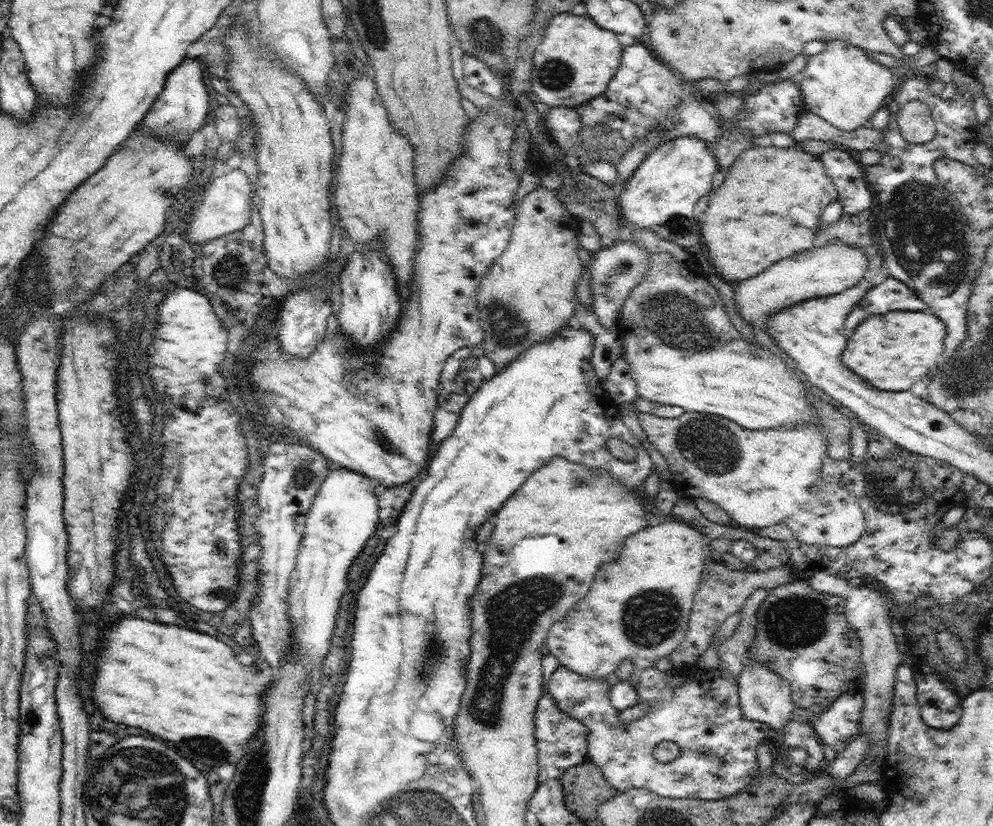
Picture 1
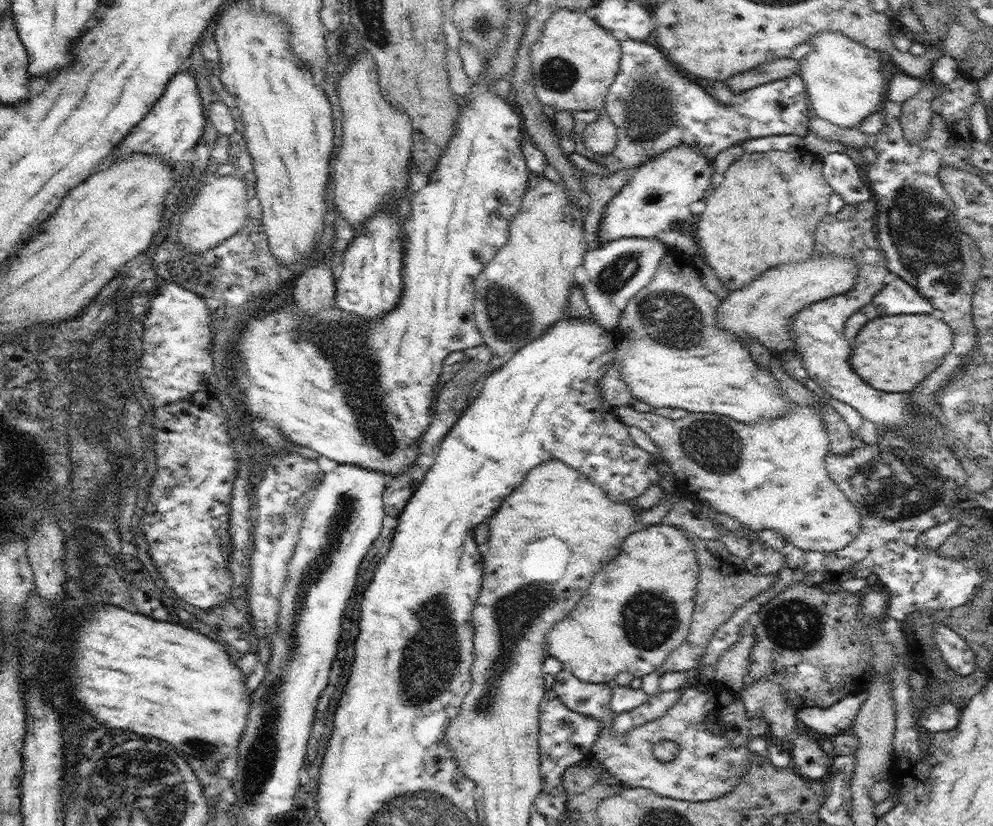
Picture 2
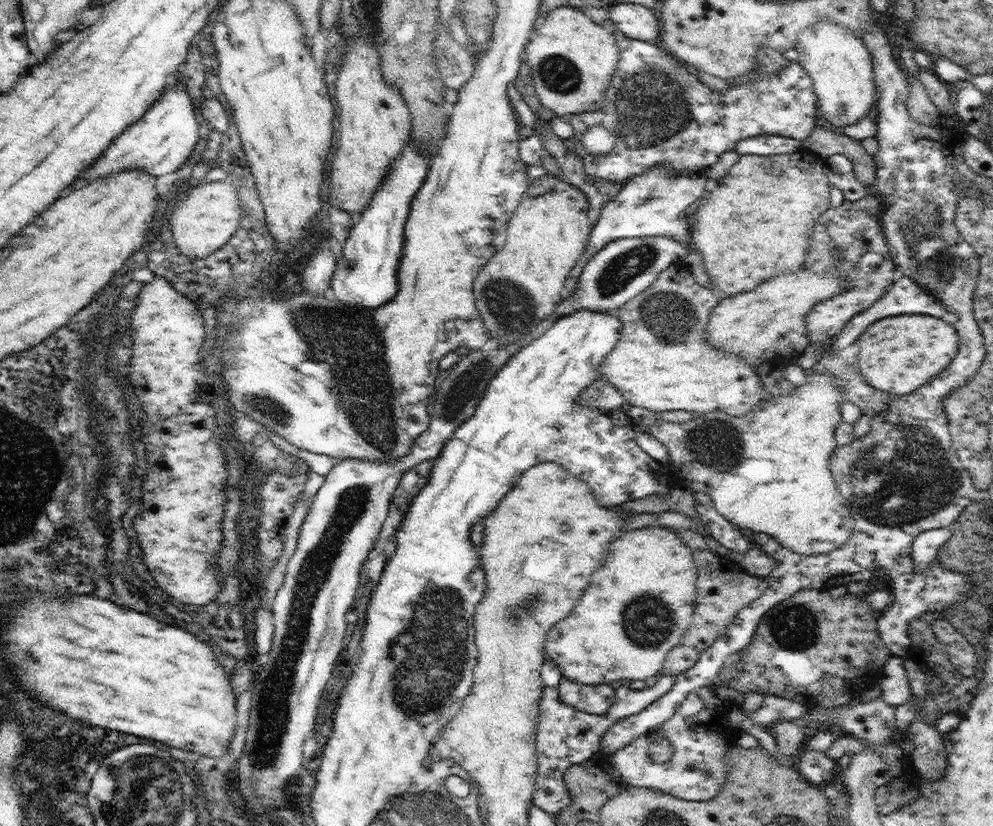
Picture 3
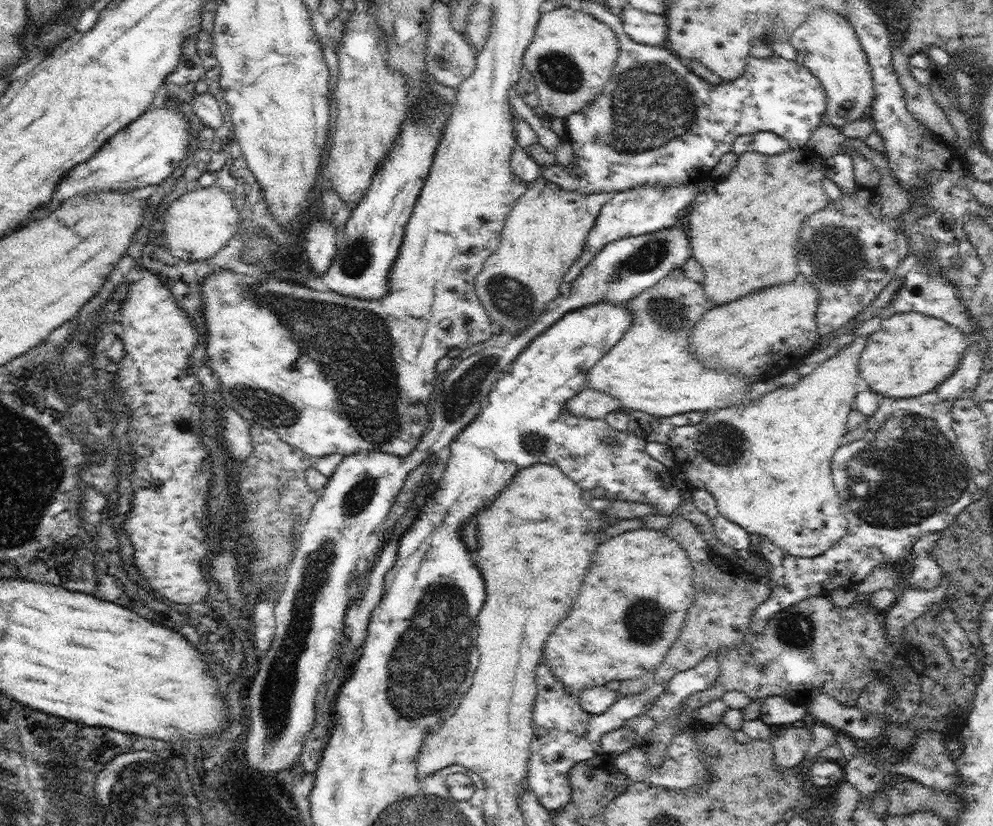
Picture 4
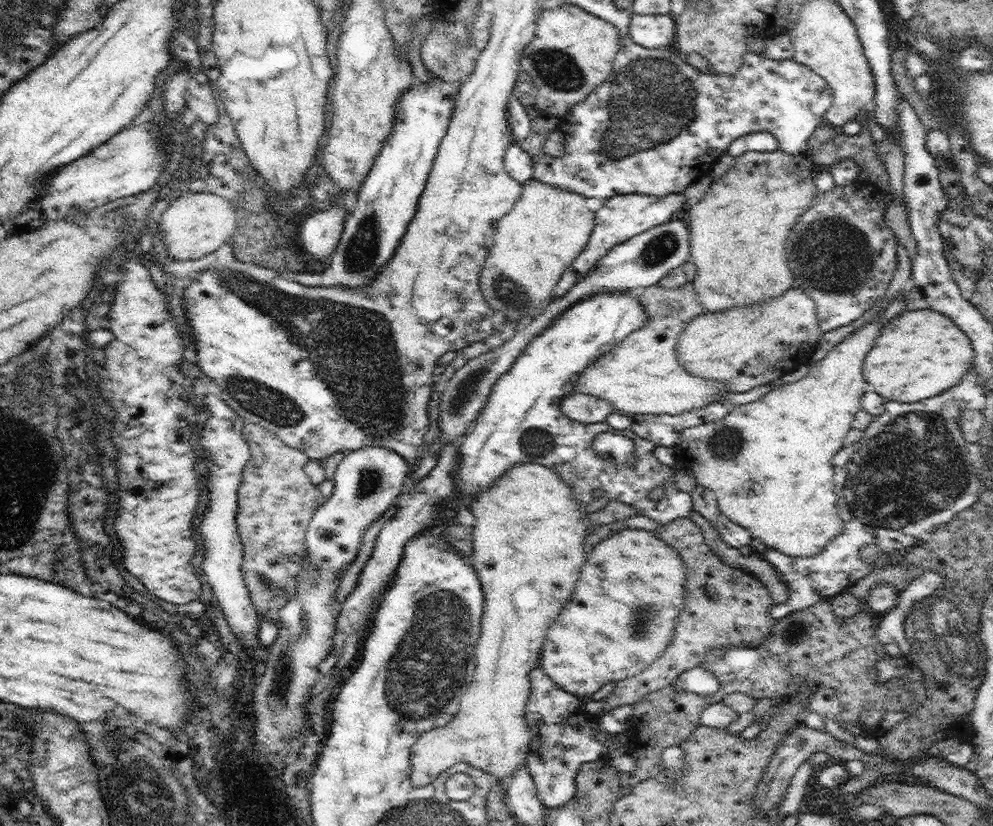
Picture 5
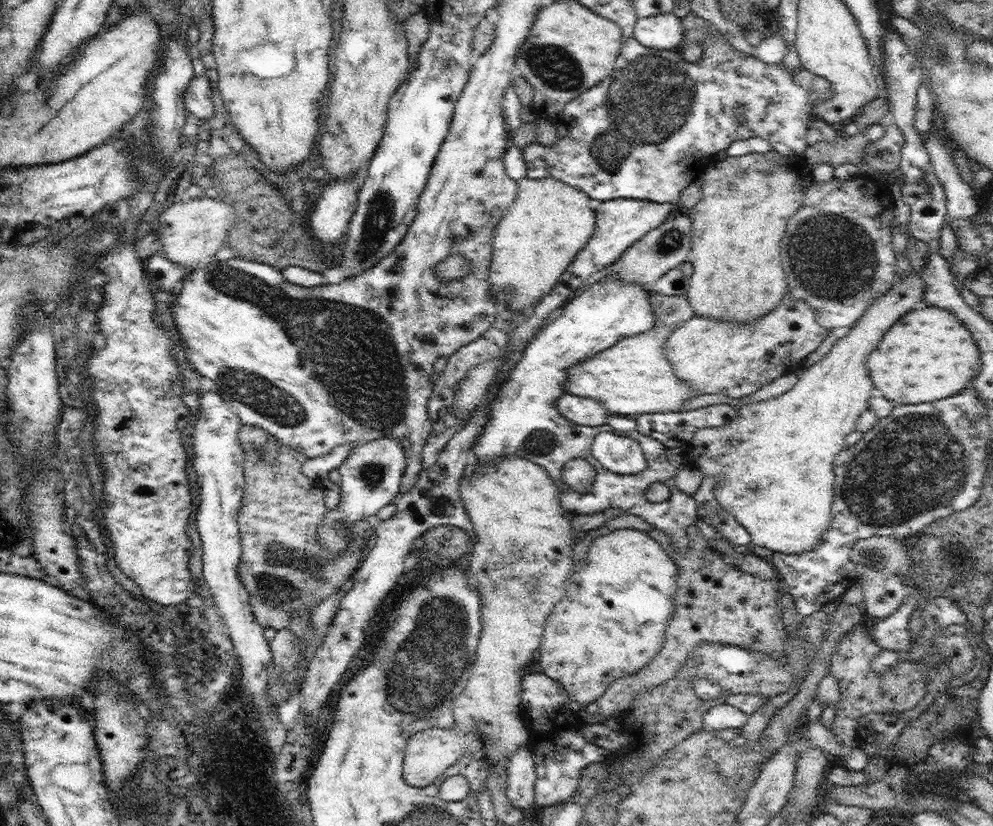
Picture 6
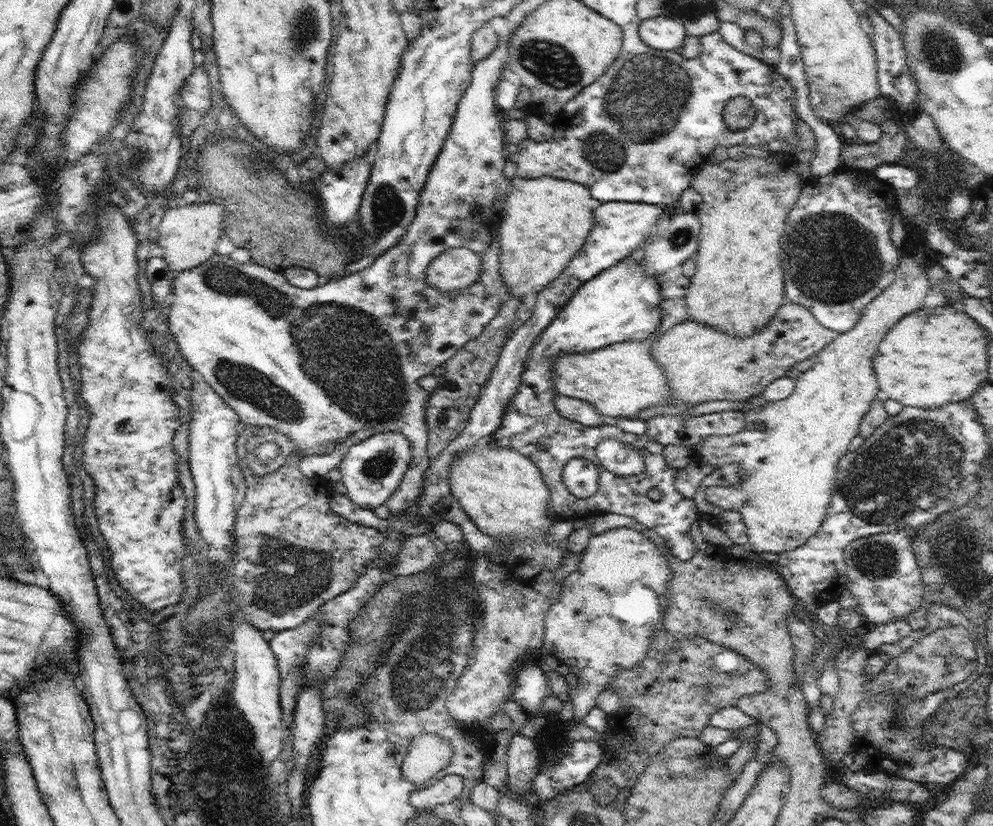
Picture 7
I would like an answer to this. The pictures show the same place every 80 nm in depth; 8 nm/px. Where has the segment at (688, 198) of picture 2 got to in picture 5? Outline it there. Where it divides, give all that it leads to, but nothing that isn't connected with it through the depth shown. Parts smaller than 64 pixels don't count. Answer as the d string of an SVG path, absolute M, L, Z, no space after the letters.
M674 192L668 196L649 196L649 194L620 194L606 199L604 205L595 212L595 227L590 235L584 250L574 259L574 262L568 267L562 278L558 281L554 295L548 303L556 297L568 293L576 283L585 278L595 267L595 264L607 255L608 250L612 250L616 244L626 242L630 238L652 227L664 224L665 222L676 219L676 212L688 208L689 205L685 200L685 195L681 192Z

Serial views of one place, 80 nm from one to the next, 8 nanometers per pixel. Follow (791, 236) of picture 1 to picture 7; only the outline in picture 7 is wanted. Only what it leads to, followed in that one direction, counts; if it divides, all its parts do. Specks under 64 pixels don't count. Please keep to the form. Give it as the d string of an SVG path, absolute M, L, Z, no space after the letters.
M771 152L766 156L748 157L748 159L742 160L732 160L728 158L718 164L706 162L691 179L692 182L690 183L690 187L702 195L702 202L697 206L697 209L694 212L701 222L701 235L697 246L697 252L694 255L694 258L697 261L697 271L691 277L691 284L685 296L687 311L692 320L699 322L700 324L707 324L714 330L719 330L720 332L725 332L730 336L737 336L738 338L752 336L770 324L770 321L775 317L778 309L786 300L784 271L782 270L780 260L780 252L782 252L782 249L780 248L779 242L780 237L785 231L787 216L794 204L796 204L796 199L800 196L802 188L801 176L797 171L796 158L790 153Z

